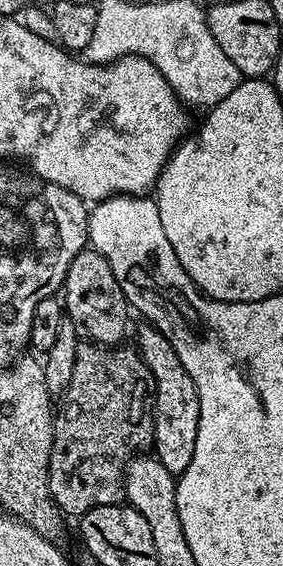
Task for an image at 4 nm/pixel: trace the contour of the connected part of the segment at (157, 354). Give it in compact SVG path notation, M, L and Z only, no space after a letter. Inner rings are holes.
M142 324L138 330L138 343L136 349L142 355L142 363L148 368L152 379L152 401L154 403L154 445L153 457L172 475L180 475L192 462L192 451L196 448L196 428L200 428L200 400L196 396L196 384L192 384L192 376L180 364L180 356L176 356L176 348L166 339L156 327Z

